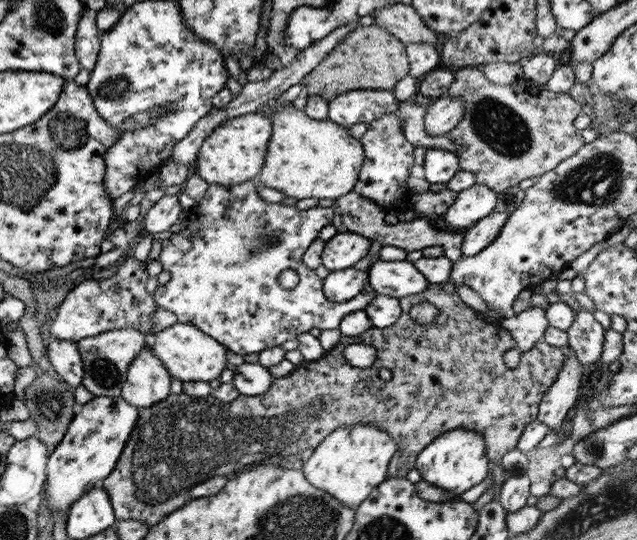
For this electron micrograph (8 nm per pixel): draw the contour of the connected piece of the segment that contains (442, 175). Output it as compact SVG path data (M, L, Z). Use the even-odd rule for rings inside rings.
M426 149L423 165L424 178L430 184L448 184L460 171L456 154L445 149Z

